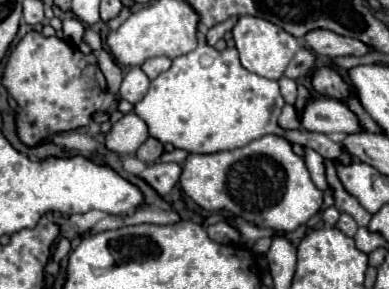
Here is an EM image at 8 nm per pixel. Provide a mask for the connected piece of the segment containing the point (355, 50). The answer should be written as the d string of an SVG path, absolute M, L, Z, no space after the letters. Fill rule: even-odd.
M315 28L311 32L307 32L303 36L305 40L305 48L313 50L315 54L321 54L321 56L363 56L365 52L369 52L371 48L361 44L361 40L353 40L349 36L341 36L341 34L335 34L331 30L321 30L321 28Z

